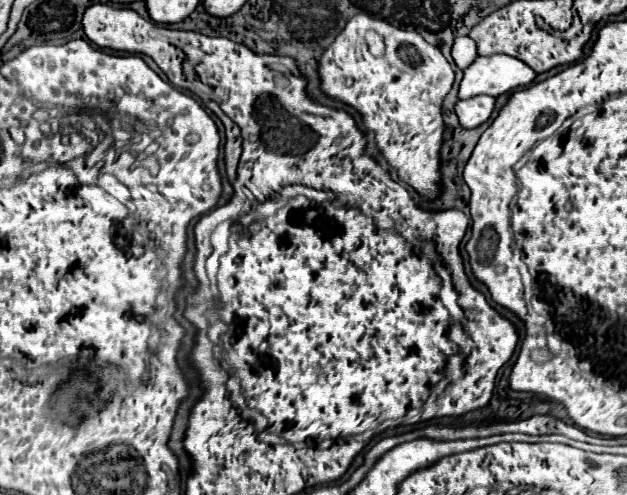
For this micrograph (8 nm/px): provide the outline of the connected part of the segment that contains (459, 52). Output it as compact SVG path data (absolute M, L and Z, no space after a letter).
M460 36L454 40L454 46L452 46L452 58L456 62L456 66L460 70L468 68L474 60L476 60L478 52L476 52L476 42L468 36Z

